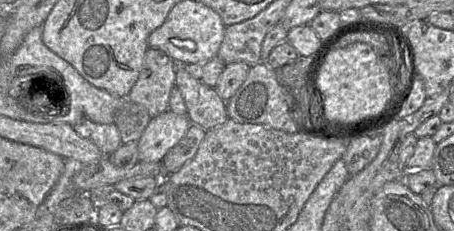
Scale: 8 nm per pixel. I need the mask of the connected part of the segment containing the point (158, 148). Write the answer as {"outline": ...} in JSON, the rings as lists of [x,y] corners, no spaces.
{"outline":[[[171,110],[152,117],[137,141],[139,162],[161,162],[166,153],[187,133],[191,121],[186,114],[177,114]]]}

